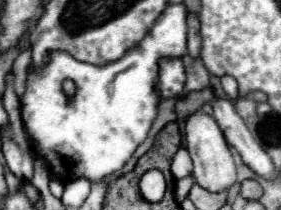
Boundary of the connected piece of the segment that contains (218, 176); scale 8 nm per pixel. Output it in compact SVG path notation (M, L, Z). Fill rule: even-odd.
M201 111L191 113L185 123L185 141L187 141L187 151L195 165L195 179L203 189L217 193L221 189L229 189L235 183L235 163L231 151L223 139L223 133L219 131L219 125L211 115Z

